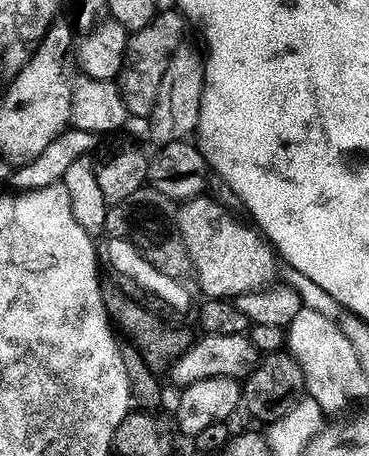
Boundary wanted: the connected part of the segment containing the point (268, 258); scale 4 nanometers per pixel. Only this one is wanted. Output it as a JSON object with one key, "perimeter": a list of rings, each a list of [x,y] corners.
{"perimeter":[[[203,194],[195,200],[179,203],[178,216],[176,212],[176,231],[182,245],[186,247],[186,253],[190,256],[190,267],[196,277],[197,287],[201,291],[203,288],[207,292],[205,295],[210,298],[237,298],[249,292],[265,289],[274,280],[274,249],[253,227],[245,228],[240,221],[233,220],[216,201],[209,200],[208,197],[209,195]]]}

